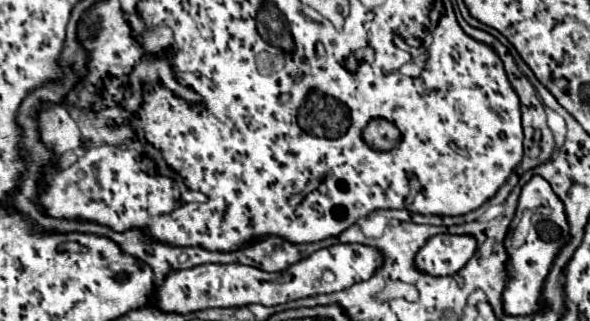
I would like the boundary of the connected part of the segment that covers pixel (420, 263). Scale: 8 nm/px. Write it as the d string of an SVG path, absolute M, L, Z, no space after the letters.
M440 234L430 238L416 254L414 266L430 276L456 274L474 256L474 238Z

